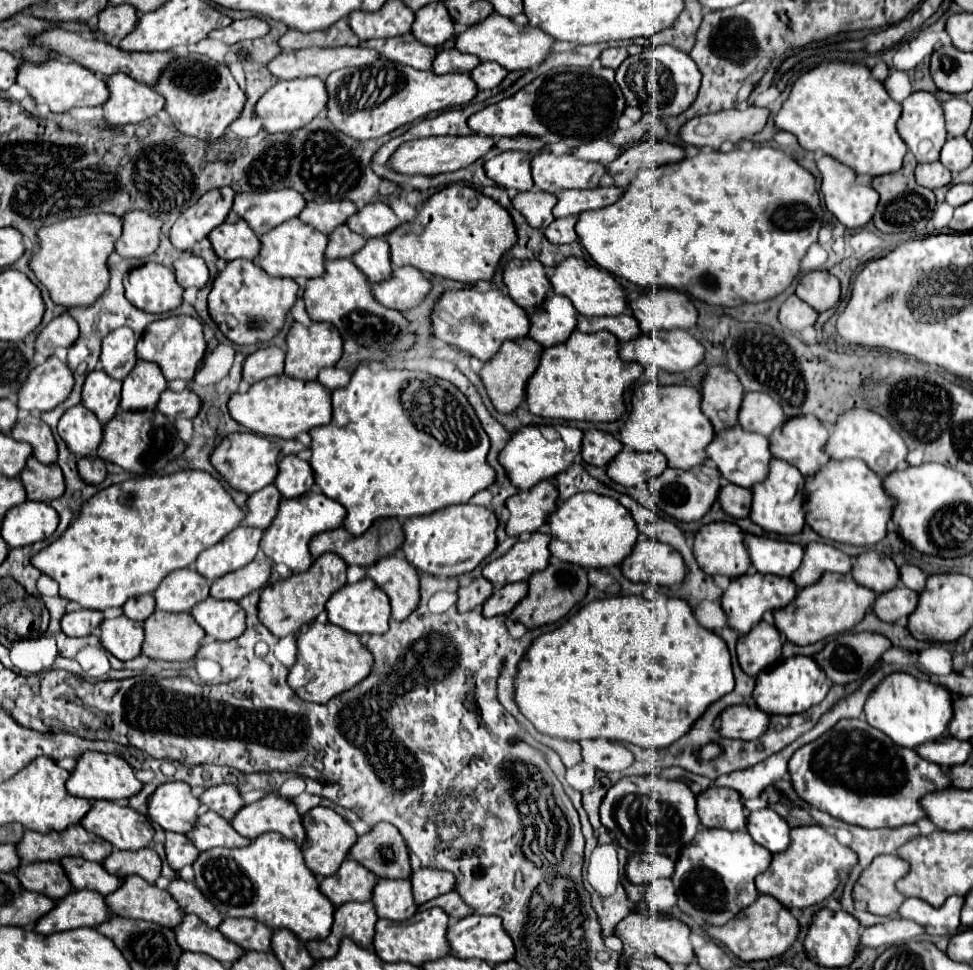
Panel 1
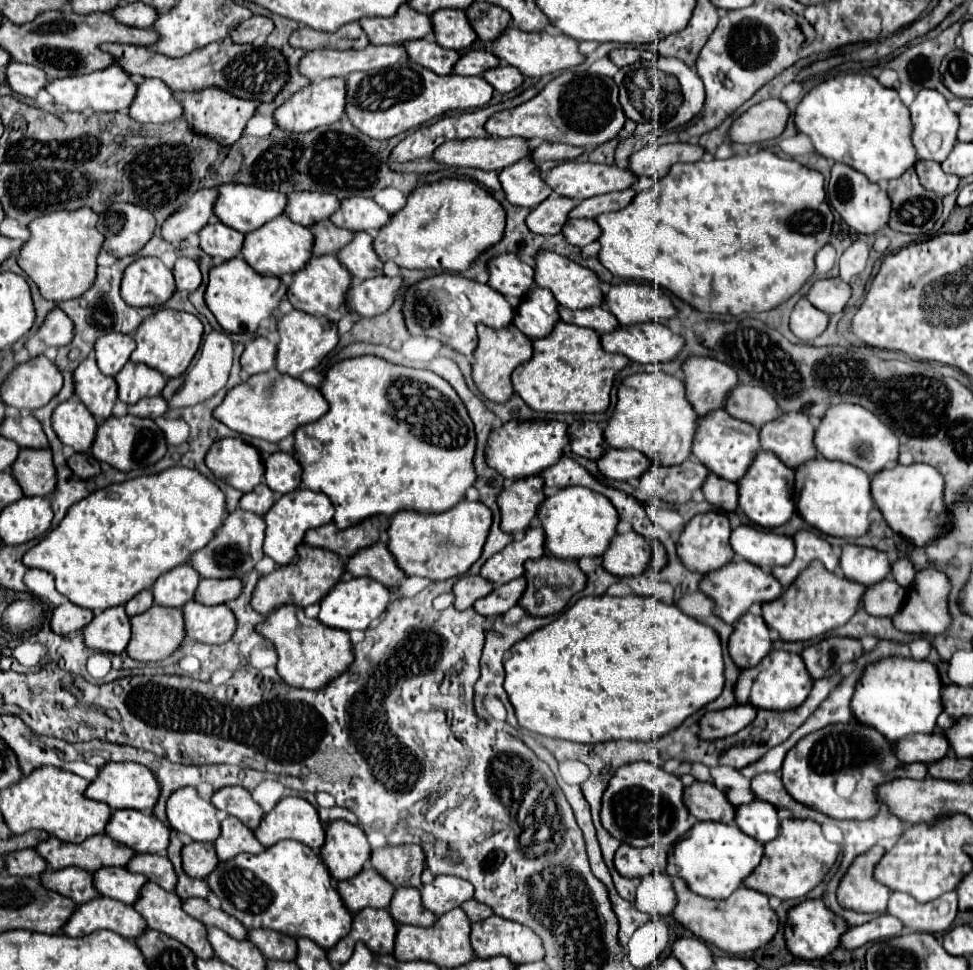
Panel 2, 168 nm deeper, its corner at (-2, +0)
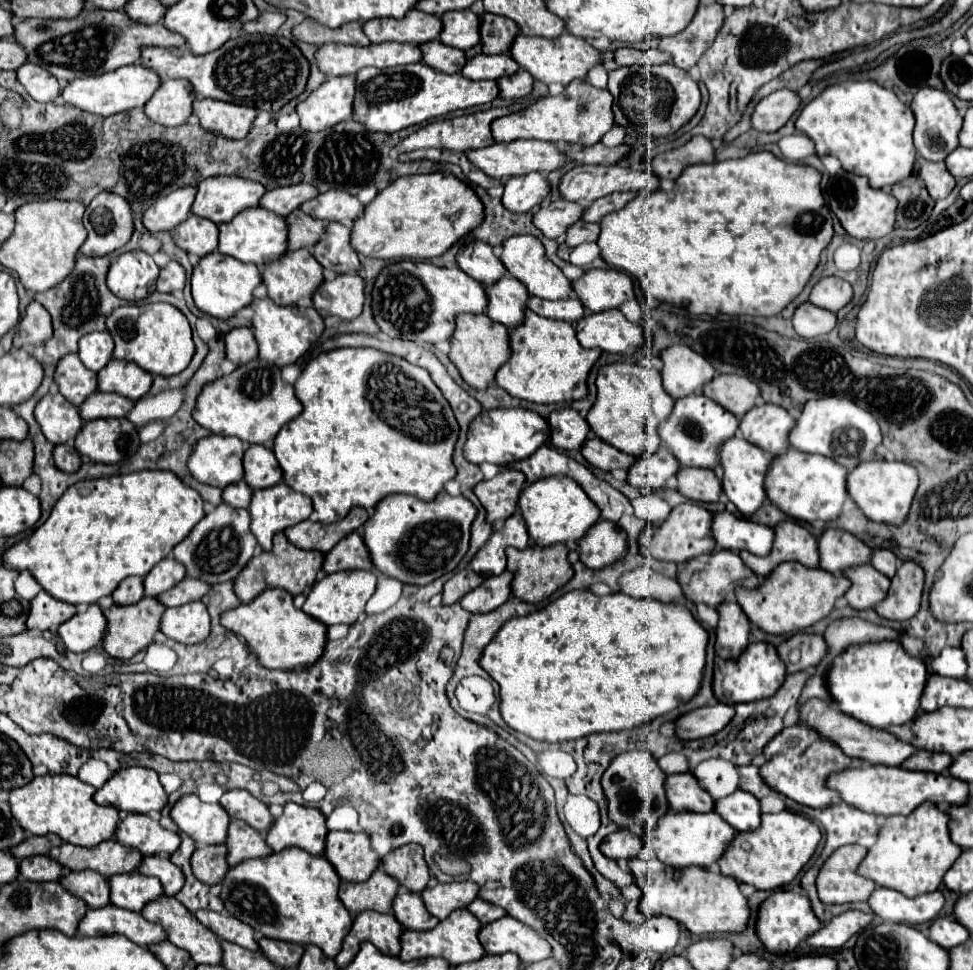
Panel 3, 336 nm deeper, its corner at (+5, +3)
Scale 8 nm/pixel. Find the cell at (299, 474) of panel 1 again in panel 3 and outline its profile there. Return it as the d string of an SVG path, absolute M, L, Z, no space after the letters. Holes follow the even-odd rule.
M253 444L245 450L243 470L245 470L245 482L253 490L269 488L283 478L283 472L275 462L275 454L261 444Z

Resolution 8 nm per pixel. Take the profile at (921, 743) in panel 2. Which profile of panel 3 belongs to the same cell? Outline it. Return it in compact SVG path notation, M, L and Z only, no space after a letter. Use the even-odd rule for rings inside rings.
M809 698L799 708L799 724L805 724L805 726L817 730L823 738L835 742L849 758L859 758L859 760L865 760L867 764L901 766L901 762L907 760L915 752L915 748L911 744L897 740L891 732L871 728L871 726L843 714L837 706L831 706L827 700L821 700L821 698Z

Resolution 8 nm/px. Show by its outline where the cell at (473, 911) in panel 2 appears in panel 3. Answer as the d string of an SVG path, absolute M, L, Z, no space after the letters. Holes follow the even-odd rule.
M479 898L469 904L469 912L475 914L481 920L481 924L495 922L495 920L499 920L499 918L503 918L507 914L501 906L491 904L491 902L485 902L485 900L479 900Z

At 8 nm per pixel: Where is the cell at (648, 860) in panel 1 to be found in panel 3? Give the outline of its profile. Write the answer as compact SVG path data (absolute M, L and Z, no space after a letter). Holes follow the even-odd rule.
M617 830L613 834L609 834L603 842L601 842L601 852L607 858L625 858L629 860L631 856L637 856L639 850L643 846L643 840L635 834L631 834L629 830Z

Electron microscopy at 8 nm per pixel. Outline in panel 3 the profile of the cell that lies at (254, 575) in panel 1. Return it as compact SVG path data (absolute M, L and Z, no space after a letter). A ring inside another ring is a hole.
M183 578L179 584L175 584L171 590L163 592L157 596L157 600L163 606L181 606L193 600L201 600L203 594L207 594L211 586L207 586L205 582L195 582L195 578Z

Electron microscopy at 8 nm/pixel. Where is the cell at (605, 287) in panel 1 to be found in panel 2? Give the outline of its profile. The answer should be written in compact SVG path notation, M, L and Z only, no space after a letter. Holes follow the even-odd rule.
M540 253L536 257L536 283L544 289L550 289L556 297L556 301L562 305L562 307L568 307L568 309L588 309L588 307L602 307L606 301L604 301L604 291L600 287L600 279L598 275L588 269L588 267L582 267L580 263L576 261L570 261L566 259L564 255L558 255L558 253Z

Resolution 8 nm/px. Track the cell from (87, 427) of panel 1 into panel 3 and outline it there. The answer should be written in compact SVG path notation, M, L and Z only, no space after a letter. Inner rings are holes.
M45 394L35 406L35 420L51 444L65 444L83 426L79 410L61 394Z

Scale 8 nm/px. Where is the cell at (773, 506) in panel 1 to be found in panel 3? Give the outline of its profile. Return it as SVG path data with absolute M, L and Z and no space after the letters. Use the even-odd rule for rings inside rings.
M739 436L727 438L719 448L719 466L723 468L723 480L721 480L723 492L737 506L737 510L745 516L751 516L753 512L757 512L767 500L767 494L763 490L763 480L765 480L769 462L771 458L763 450L759 450L757 446L751 446L747 440Z

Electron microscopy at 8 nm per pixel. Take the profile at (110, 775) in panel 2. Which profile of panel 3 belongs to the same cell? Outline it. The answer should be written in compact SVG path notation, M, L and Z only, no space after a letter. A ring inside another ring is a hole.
M139 766L113 774L93 798L101 806L113 806L129 814L161 812L167 806L167 792L159 782L159 774L151 768Z

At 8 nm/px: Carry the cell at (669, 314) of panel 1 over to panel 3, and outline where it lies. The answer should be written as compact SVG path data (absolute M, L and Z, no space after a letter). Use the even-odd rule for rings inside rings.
M613 268L585 270L581 278L571 282L571 288L581 304L591 312L619 308L623 302L635 298L631 278Z

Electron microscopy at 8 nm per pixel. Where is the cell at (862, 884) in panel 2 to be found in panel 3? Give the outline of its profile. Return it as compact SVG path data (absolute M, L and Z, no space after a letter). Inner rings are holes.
M849 844L835 850L819 870L817 892L823 904L865 902L875 888L875 882L859 876L855 870L865 858L867 848Z

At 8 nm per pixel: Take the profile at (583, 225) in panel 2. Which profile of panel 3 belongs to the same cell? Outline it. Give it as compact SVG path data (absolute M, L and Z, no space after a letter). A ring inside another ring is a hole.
M577 222L569 232L567 232L567 240L565 244L569 248L575 248L583 242L597 242L599 236L599 224L585 224L585 222Z

